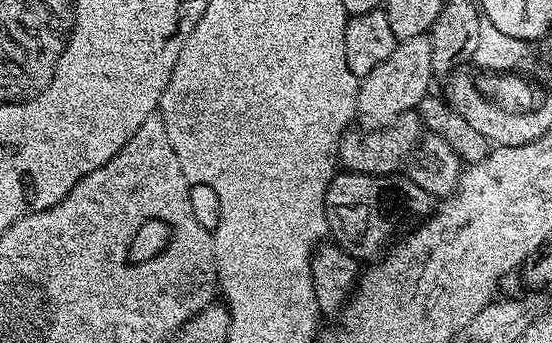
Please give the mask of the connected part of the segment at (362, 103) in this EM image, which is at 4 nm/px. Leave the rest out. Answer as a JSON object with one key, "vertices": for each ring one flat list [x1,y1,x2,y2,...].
{"vertices":[[430,39,405,40,396,47,394,56,362,77,359,88,359,112,371,130,392,127,406,112,414,113,420,102,432,91,433,58]]}

